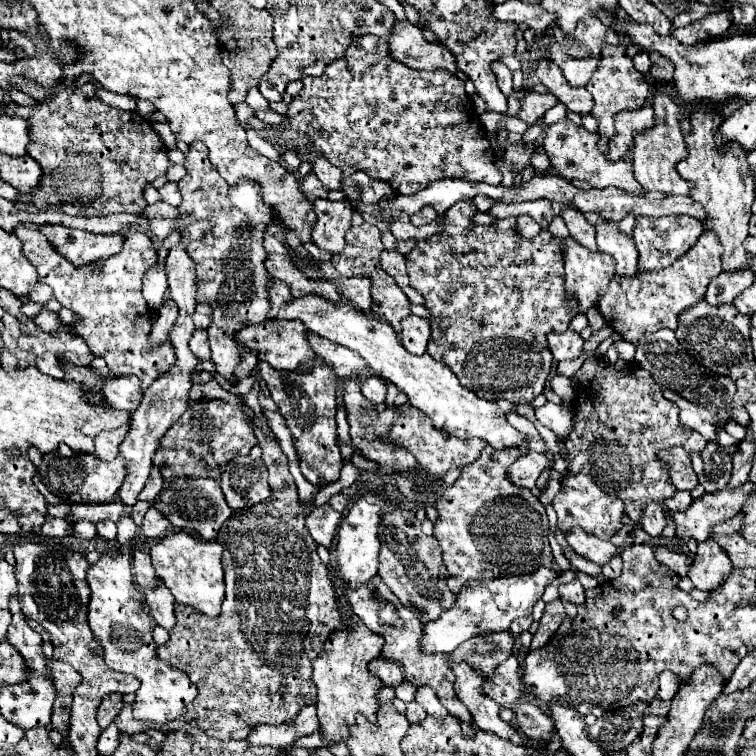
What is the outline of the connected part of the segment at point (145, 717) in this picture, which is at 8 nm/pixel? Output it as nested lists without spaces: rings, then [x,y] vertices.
[[[122,516],[116,536],[116,546],[120,548],[120,552],[116,556],[102,556],[94,566],[88,568],[88,586],[92,590],[88,604],[88,624],[96,642],[104,650],[104,662],[112,670],[132,674],[140,680],[140,688],[132,704],[134,718],[154,726],[162,726],[186,714],[186,706],[196,698],[198,690],[182,670],[156,656],[156,644],[152,640],[154,622],[148,608],[144,608],[144,596],[140,596],[138,592],[138,584],[134,582],[132,564],[128,558],[130,542],[136,530],[138,526],[128,516]]]

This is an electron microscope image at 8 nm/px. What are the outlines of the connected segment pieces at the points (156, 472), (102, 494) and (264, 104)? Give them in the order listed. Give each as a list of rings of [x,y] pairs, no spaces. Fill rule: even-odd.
[[[154,466],[152,472],[150,472],[150,476],[148,476],[148,480],[146,480],[146,486],[142,488],[142,492],[140,492],[138,498],[144,500],[144,502],[154,504],[154,500],[160,494],[160,490],[162,490],[162,476],[160,476],[160,468]]]
[[[62,444],[60,450],[44,456],[38,466],[38,476],[42,484],[62,500],[70,500],[72,504],[106,504],[116,498],[116,492],[124,482],[126,468],[120,456],[112,462],[102,462],[94,456],[76,456],[66,444]]]
[[[257,87],[251,88],[247,94],[247,103],[254,108],[266,110],[269,109],[269,101],[265,99]]]

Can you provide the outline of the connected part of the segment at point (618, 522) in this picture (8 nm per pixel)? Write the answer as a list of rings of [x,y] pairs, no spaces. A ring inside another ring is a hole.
[[[568,474],[562,478],[562,488],[556,494],[552,502],[556,514],[558,514],[558,528],[566,534],[572,528],[582,528],[602,540],[610,540],[620,528],[622,528],[622,516],[624,516],[624,502],[604,492],[590,476],[584,474]]]

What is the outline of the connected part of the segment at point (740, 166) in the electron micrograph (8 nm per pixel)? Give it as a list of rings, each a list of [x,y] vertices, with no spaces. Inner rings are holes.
[[[696,106],[692,116],[690,116],[690,134],[686,136],[688,140],[688,152],[690,156],[676,166],[678,174],[684,180],[696,182],[696,186],[690,190],[690,198],[702,204],[706,212],[704,232],[714,232],[724,248],[720,260],[722,260],[722,270],[724,272],[738,272],[748,268],[748,252],[744,250],[742,242],[748,236],[748,220],[752,216],[752,202],[754,202],[754,180],[750,176],[750,166],[746,162],[746,152],[734,144],[728,146],[724,156],[716,152],[716,142],[714,136],[718,132],[722,118],[716,116],[712,110],[704,106]]]

